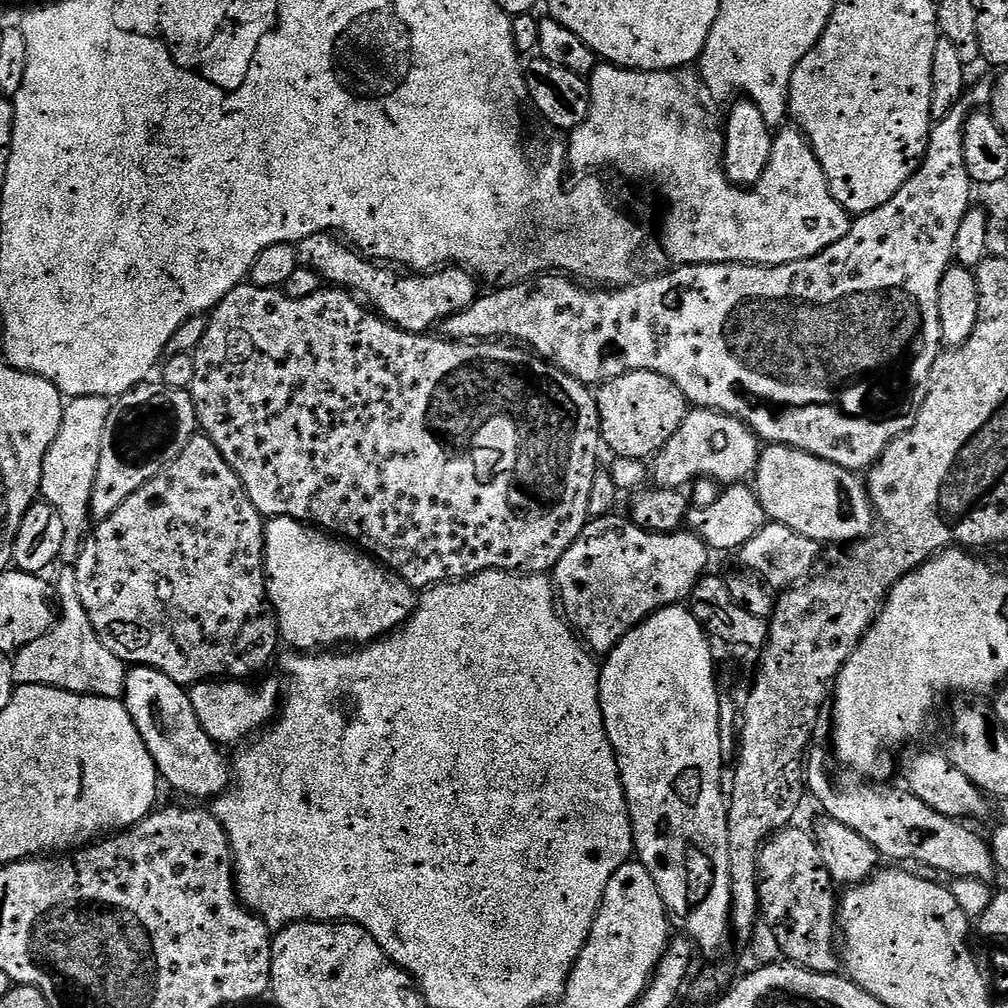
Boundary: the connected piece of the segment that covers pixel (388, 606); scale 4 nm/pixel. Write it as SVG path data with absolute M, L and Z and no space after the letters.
M277 516L275 518L269 519L264 529L264 574L268 577L268 598L272 601L272 608L276 612L276 621L278 622L278 626L280 627L280 639L285 645L289 644L289 646L292 647L289 649L299 650L304 654L311 653L313 650L332 650L337 646L363 646L365 644L370 644L373 640L381 639L395 632L397 628L403 626L404 623L406 623L407 620L412 616L413 612L415 612L418 603L417 589L413 588L412 585L407 584L407 582L405 582L405 580L402 579L401 576L397 574L397 572L393 572L390 568L385 568L379 560L369 556L367 552L363 550L357 550L351 543L345 542L343 539L337 538L315 526L309 526L304 524L300 520L291 520L290 518L286 518L285 516Z

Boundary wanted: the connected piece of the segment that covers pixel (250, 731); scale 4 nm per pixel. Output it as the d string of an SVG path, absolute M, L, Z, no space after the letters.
M231 678L206 680L202 684L191 685L190 695L194 714L202 730L206 730L209 738L220 746L236 743L239 745L255 737L261 730L267 729L277 719L278 709L282 704L282 688L279 688L272 680L256 685Z

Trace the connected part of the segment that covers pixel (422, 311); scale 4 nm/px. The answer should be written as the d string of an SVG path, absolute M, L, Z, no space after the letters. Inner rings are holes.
M319 232L300 241L298 251L301 265L314 270L325 285L342 288L365 301L368 299L372 303L369 304L371 311L407 332L431 333L446 318L469 308L478 295L477 277L466 268L445 266L423 274L409 274L373 262L331 232Z

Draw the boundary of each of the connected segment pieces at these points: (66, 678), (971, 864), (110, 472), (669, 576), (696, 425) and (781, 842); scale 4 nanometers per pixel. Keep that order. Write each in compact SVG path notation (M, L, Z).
M68 566L68 569L61 574L60 581L55 581L54 592L58 597L58 619L53 623L50 631L42 634L42 638L30 642L15 653L12 665L17 685L41 684L47 688L61 688L67 692L77 692L80 696L121 699L126 686L128 668L124 661L118 658L118 654L114 654L114 650L110 650L110 646L106 646L102 642L102 638L98 638L98 634L90 622L90 614L86 614L86 606L82 606L82 598L78 598L75 567Z
M813 747L809 751L806 757L806 788L809 793L812 792L816 795L816 800L821 804L824 809L822 809L823 815L834 818L838 822L843 822L846 827L850 830L854 830L862 838L866 838L866 842L870 842L870 846L874 846L880 851L881 857L888 862L904 862L900 860L913 860L913 865L916 866L932 866L935 870L941 872L945 877L950 876L949 878L963 878L965 880L979 881L979 882L991 882L990 880L994 879L995 876L998 876L998 869L996 866L996 859L992 856L992 845L987 839L984 840L975 832L972 828L967 828L967 823L961 822L959 819L943 816L938 814L934 810L930 810L930 806L926 806L926 802L922 802L922 798L918 798L914 793L905 790L903 787L900 788L884 788L888 786L881 786L876 782L860 782L864 784L840 784L836 785L832 781L832 768L828 765L828 756L823 752L822 749Z
M145 382L131 388L125 396L119 397L106 418L106 430L102 430L102 450L98 458L98 474L94 478L92 491L93 521L110 518L130 494L142 490L197 435L196 407L192 393L187 388L167 388L163 382Z
M618 515L589 519L582 534L578 534L570 550L558 558L550 573L563 615L593 654L613 652L630 629L637 628L658 610L687 601L700 577L709 571L710 549L696 532L647 532L632 523L631 519L624 517L623 520Z
M693 407L682 426L678 426L674 438L670 438L655 457L656 465L651 465L650 472L654 480L656 476L655 483L665 490L683 489L683 484L699 476L721 480L724 486L734 485L747 481L755 473L761 451L762 444L756 433L738 418L712 408Z
M789 826L776 832L764 843L758 858L758 874L760 885L760 915L763 923L768 923L776 944L785 961L797 964L811 972L827 973L828 955L832 952L832 939L838 936L838 891L830 870L822 862L822 854L816 845L815 835L804 828Z

